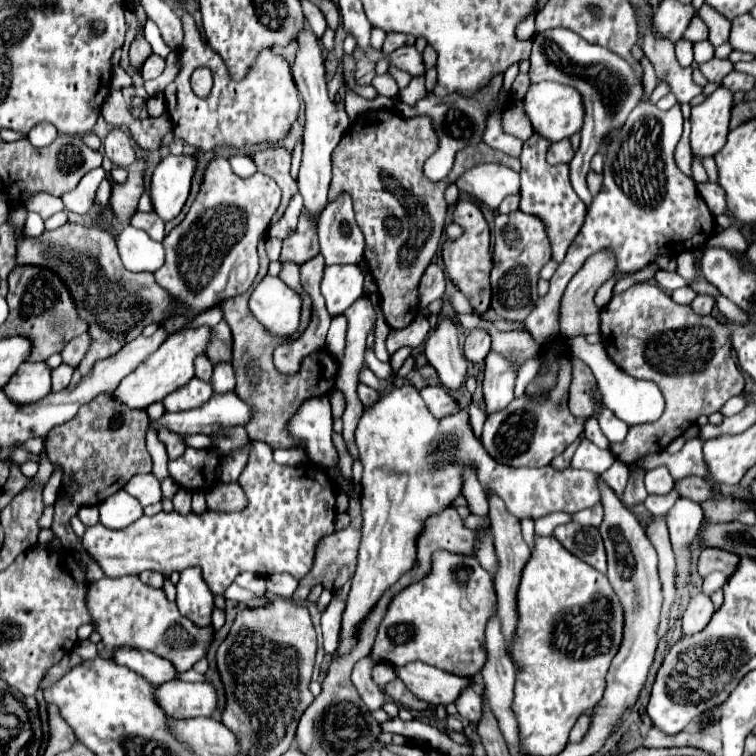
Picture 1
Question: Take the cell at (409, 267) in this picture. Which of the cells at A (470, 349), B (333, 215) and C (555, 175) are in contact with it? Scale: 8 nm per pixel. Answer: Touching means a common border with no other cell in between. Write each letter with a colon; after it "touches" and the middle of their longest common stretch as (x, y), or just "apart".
A: apart
B: touches (355, 218)
C: touches (520, 164)

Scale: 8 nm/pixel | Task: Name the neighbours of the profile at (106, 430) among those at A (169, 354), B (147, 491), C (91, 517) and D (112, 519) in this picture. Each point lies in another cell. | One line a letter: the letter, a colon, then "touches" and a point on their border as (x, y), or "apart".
A: touches (125, 403)
B: touches (134, 475)
C: touches (86, 505)
D: touches (109, 496)

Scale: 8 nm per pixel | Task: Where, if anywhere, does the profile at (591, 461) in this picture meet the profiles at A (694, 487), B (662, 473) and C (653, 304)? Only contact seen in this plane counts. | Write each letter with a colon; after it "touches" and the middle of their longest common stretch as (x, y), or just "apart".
A: apart
B: apart
C: touches (612, 454)

